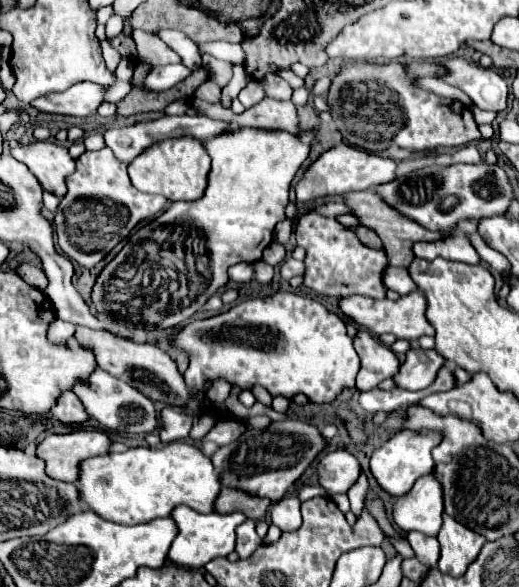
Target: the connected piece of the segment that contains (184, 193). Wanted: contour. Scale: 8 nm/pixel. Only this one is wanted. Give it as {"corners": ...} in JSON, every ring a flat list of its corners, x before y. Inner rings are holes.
{"corners":[[178,137,178,139,166,139,156,141,146,151,138,155,128,165,128,175,132,185,142,193,162,195,170,201,196,201,204,195,208,187,208,173,210,173,210,157,204,149,204,145,194,137]]}

